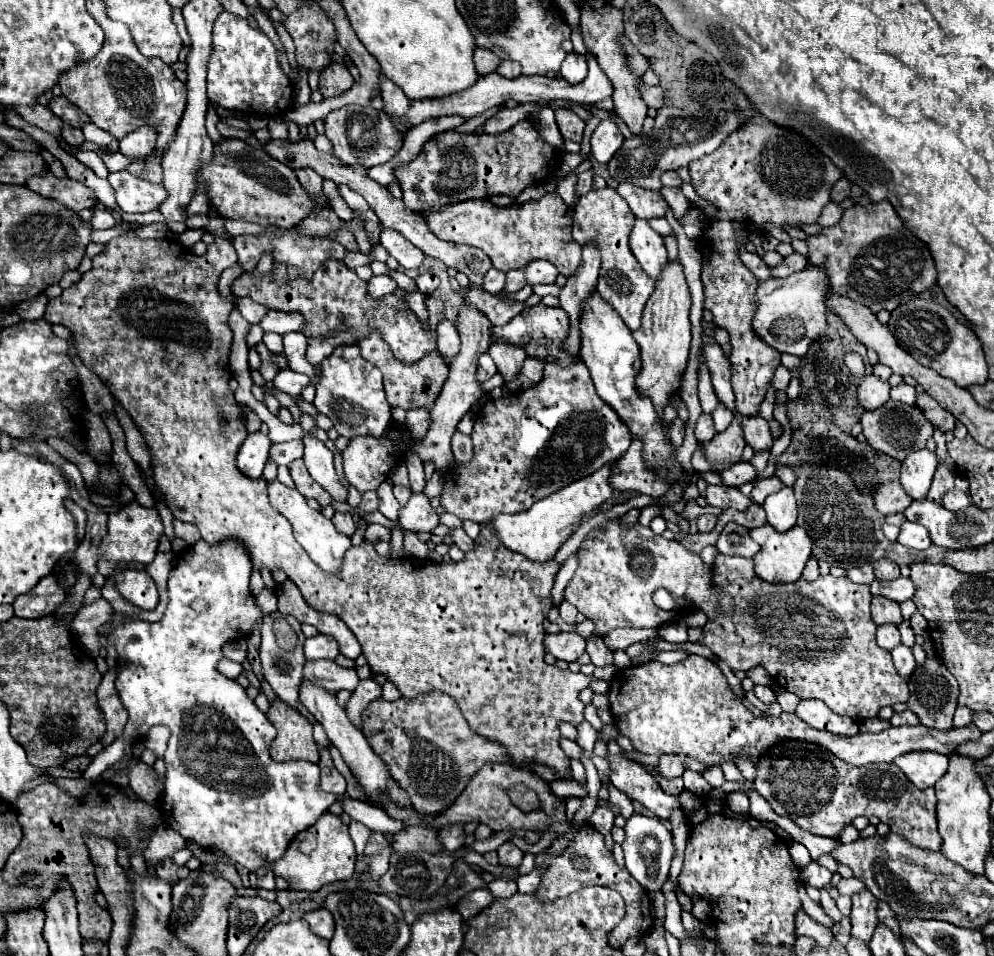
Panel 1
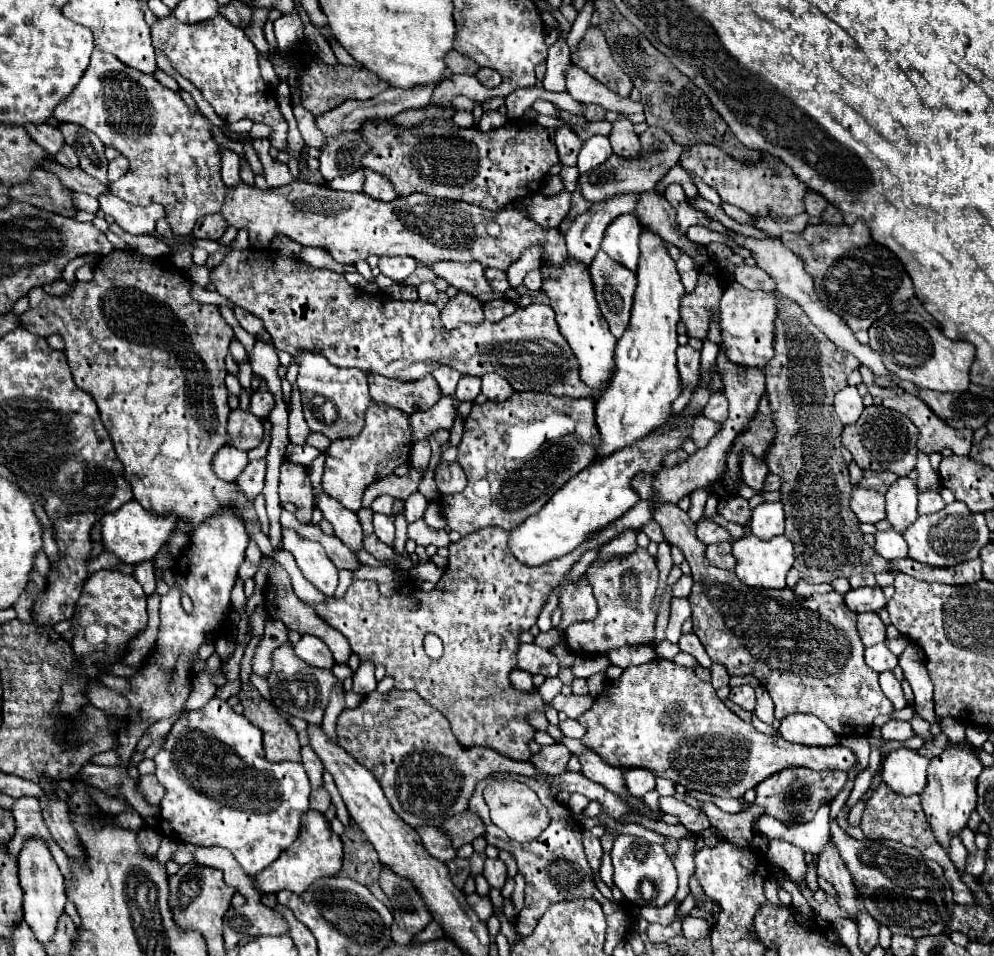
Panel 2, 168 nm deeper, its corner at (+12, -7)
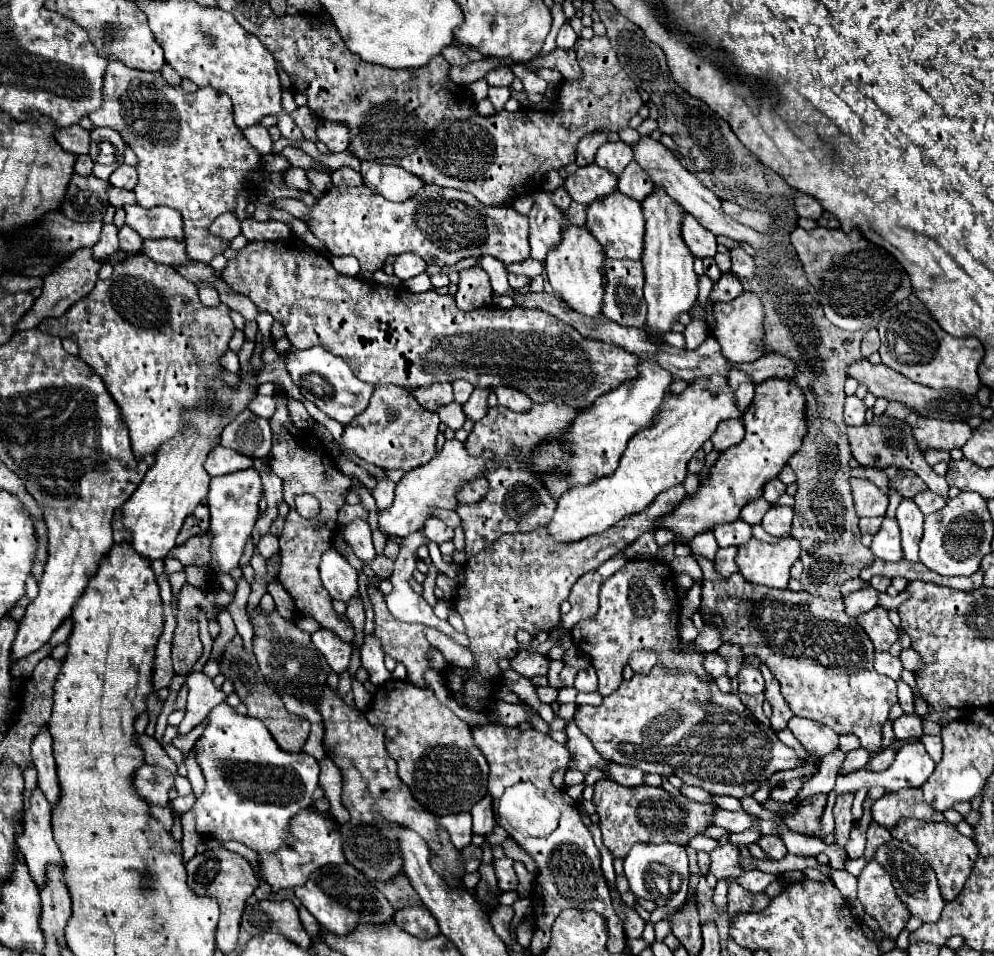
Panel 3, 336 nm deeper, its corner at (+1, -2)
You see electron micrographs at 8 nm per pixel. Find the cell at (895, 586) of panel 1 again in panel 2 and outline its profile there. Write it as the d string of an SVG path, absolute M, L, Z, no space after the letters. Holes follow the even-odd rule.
M858 587L850 589L844 595L846 607L854 613L864 613L864 611L880 611L886 607L886 597L880 587Z

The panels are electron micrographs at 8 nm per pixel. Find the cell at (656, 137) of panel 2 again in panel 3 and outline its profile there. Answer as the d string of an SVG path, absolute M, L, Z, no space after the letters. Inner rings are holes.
M589 164L585 168L579 168L573 176L565 180L565 190L571 194L571 198L579 204L593 204L595 200L603 200L617 188L619 176L603 170L597 164Z

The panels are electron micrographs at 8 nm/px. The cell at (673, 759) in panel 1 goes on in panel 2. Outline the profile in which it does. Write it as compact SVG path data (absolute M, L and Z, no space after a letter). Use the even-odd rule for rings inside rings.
M628 769L626 771L626 787L632 795L644 797L644 793L656 787L656 777L644 769Z

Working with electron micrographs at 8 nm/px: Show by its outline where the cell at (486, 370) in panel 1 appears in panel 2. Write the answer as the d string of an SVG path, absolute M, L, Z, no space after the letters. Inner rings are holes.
M464 375L464 377L460 379L460 383L458 383L456 399L458 399L458 401L474 401L478 393L480 393L480 379L478 379L478 377Z

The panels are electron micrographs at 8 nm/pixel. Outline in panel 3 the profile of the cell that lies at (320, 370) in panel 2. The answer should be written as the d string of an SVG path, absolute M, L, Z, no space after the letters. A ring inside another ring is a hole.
M313 346L313 348L307 348L307 350L293 350L287 356L287 370L289 370L293 382L299 386L301 394L305 398L309 398L327 416L341 422L343 426L351 424L353 418L359 416L367 408L369 398L375 390L373 384L359 380L343 358L333 356L323 346ZM309 376L319 376L321 382L313 382L313 380L309 380Z

